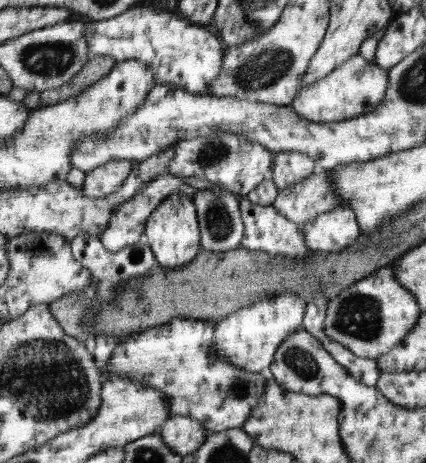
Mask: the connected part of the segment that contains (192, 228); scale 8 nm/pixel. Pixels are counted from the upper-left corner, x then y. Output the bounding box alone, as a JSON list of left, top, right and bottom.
[144,193,199,268]

